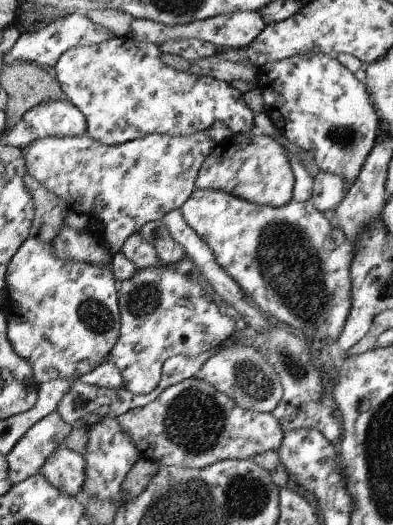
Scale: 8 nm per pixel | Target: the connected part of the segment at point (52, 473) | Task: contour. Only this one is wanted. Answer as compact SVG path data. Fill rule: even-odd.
M62 445L44 465L41 473L63 493L75 496L84 491L87 481L85 455Z

